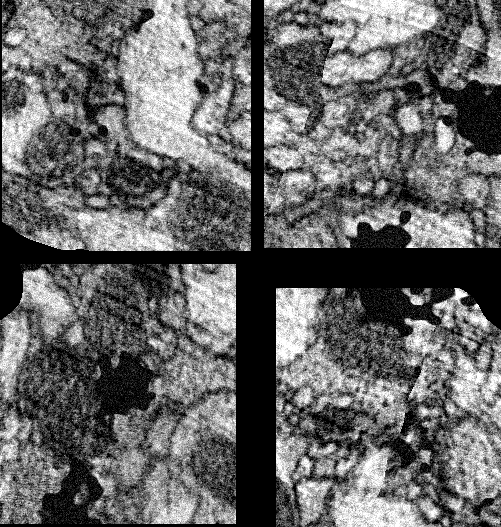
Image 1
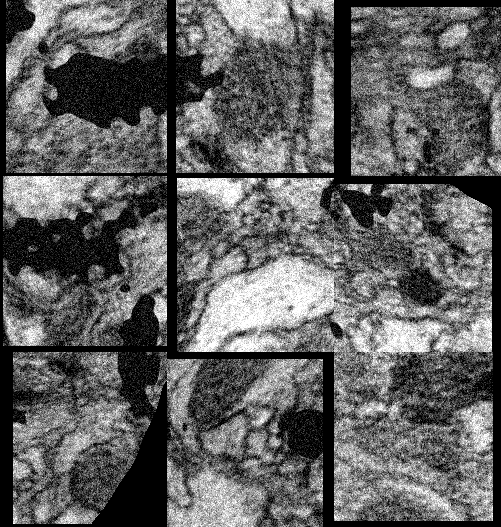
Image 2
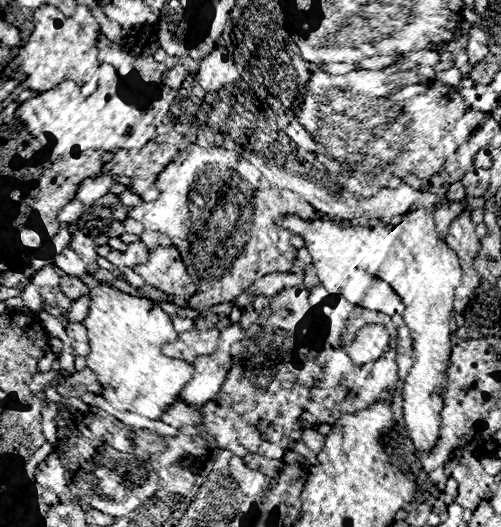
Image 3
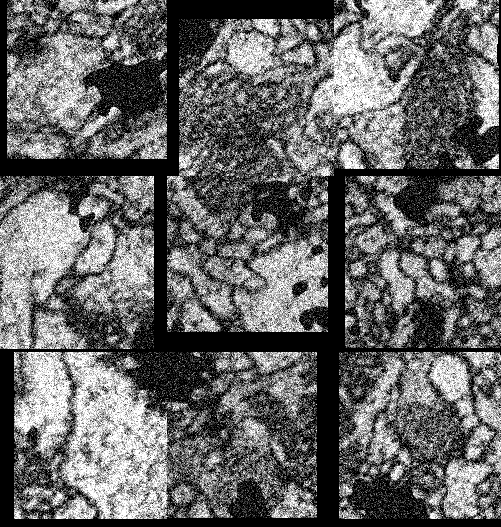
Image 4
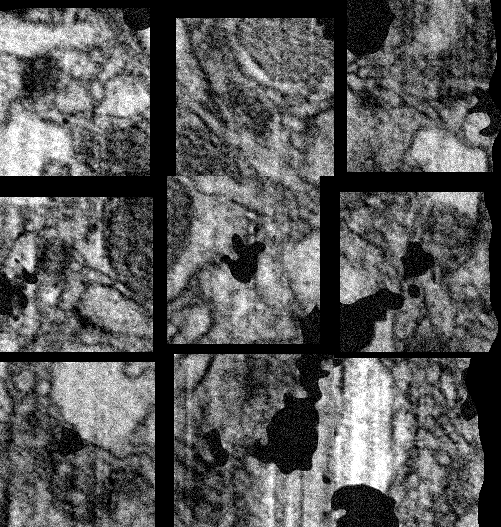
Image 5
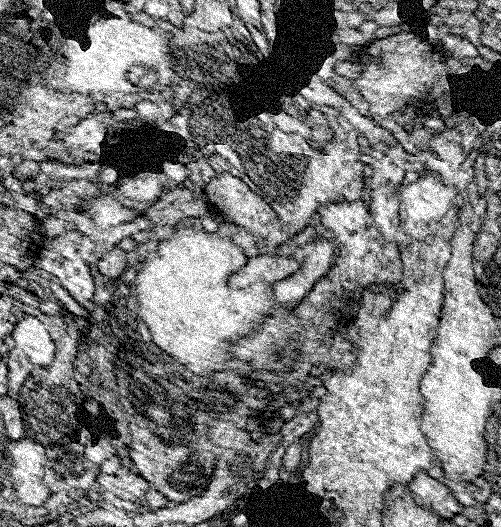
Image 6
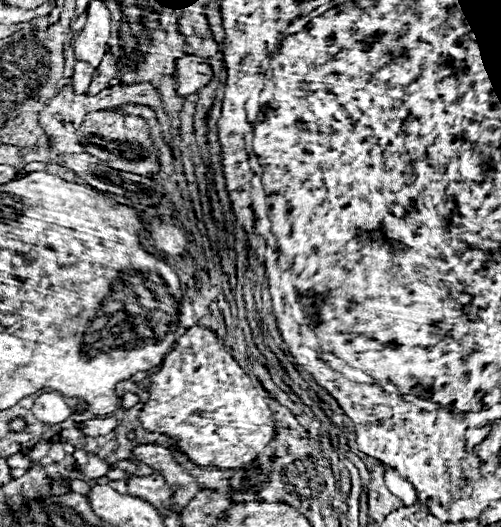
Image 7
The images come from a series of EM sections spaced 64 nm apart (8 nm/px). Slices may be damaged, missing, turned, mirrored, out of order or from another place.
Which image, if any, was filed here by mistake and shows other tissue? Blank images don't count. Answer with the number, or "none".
7

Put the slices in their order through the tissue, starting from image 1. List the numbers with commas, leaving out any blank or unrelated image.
1, 2, 3, 4, 5, 6

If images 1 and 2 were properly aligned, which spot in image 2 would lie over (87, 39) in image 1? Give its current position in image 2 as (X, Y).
(304, 226)

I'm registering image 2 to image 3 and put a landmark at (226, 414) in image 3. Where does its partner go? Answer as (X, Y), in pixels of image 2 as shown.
(138, 150)

